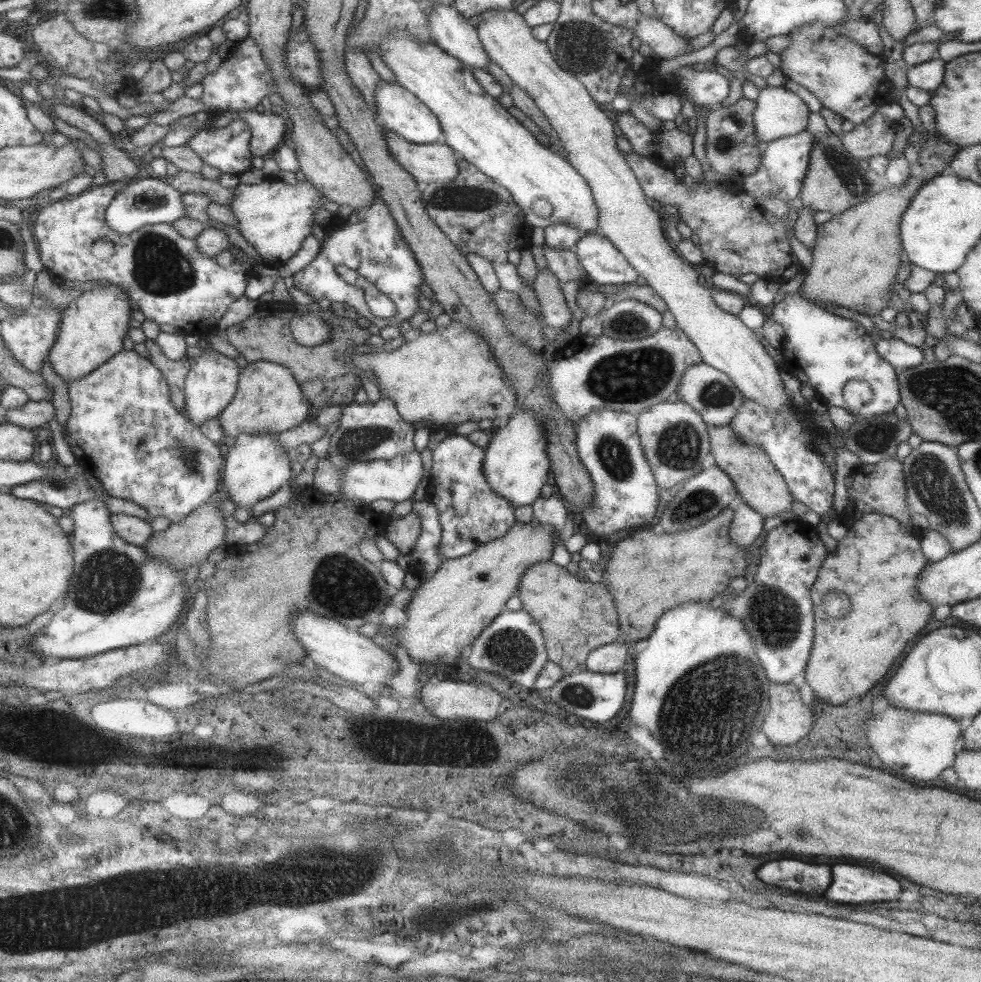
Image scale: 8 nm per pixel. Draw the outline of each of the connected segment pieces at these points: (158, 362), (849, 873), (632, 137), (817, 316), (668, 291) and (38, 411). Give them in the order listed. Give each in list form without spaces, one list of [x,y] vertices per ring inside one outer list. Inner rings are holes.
[[[145,339],[143,344],[147,349],[147,358],[160,370],[168,384],[169,400],[179,411],[184,406],[184,381],[189,370],[187,357],[179,360],[169,360],[153,339]]]
[[[835,864],[831,866],[831,884],[823,892],[827,900],[839,904],[897,901],[901,886],[887,874],[871,872],[863,866]]]
[[[629,112],[619,113],[615,124],[629,141],[634,154],[661,167],[673,169],[676,160],[684,161],[692,154],[692,136],[675,127],[651,131]]]
[[[799,292],[786,294],[781,301],[773,304],[771,318],[782,327],[784,332],[778,351],[782,369],[795,376],[801,383],[810,386],[816,394],[826,400],[829,406],[839,406],[859,418],[889,414],[897,406],[900,400],[896,379],[897,371],[894,366],[891,366],[875,352],[871,337],[862,325],[856,321],[827,312],[821,305],[805,300]],[[851,379],[860,379],[867,382],[872,390],[872,399],[859,409],[849,409],[841,397],[841,388],[843,388],[845,382]]]
[[[489,9],[481,12],[484,19],[477,25],[476,33],[483,50],[491,62],[498,64],[507,74],[511,83],[524,90],[536,104],[537,108],[549,121],[555,131],[560,146],[565,150],[565,160],[589,186],[593,202],[597,206],[597,232],[604,236],[643,277],[659,298],[664,300],[666,310],[673,315],[676,327],[695,345],[703,363],[726,374],[740,390],[744,398],[758,402],[774,413],[783,412],[793,405],[787,399],[783,383],[779,379],[780,364],[766,344],[758,339],[758,333],[747,328],[737,315],[721,310],[710,296],[711,290],[699,282],[697,272],[691,264],[685,262],[669,246],[661,230],[661,211],[655,212],[649,207],[648,199],[643,195],[634,173],[629,169],[623,154],[617,150],[611,120],[600,110],[598,104],[589,96],[587,89],[571,73],[561,70],[555,62],[545,41],[533,38],[530,26],[524,23],[522,14],[515,9]]]
[[[28,400],[22,407],[3,409],[2,415],[5,423],[27,429],[43,426],[55,419],[51,401],[44,400]]]

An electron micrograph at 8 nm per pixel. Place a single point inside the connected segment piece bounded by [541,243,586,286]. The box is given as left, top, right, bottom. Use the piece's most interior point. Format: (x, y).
(565, 266)

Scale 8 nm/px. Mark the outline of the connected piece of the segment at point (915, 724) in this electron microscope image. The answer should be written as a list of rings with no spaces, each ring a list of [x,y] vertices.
[[[892,704],[887,705],[878,717],[871,717],[862,725],[866,740],[875,750],[877,758],[891,770],[901,770],[901,776],[915,780],[933,780],[954,763],[955,742],[961,738],[959,720],[944,714],[915,712]]]

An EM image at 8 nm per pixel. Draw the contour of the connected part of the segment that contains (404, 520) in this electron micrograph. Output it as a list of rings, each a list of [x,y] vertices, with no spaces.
[[[410,512],[403,517],[393,517],[386,524],[383,537],[394,544],[400,554],[409,554],[417,542],[419,533],[419,517],[414,512]]]

